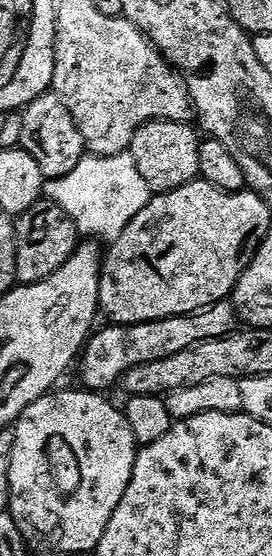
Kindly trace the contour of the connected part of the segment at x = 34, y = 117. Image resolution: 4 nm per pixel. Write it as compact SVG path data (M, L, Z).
M52 90L43 92L23 109L20 147L30 154L30 158L34 158L34 162L38 162L38 170L42 170L45 181L70 174L70 170L74 170L74 166L78 166L78 162L82 162L86 155L78 122L74 122L66 102L62 102L62 98Z

